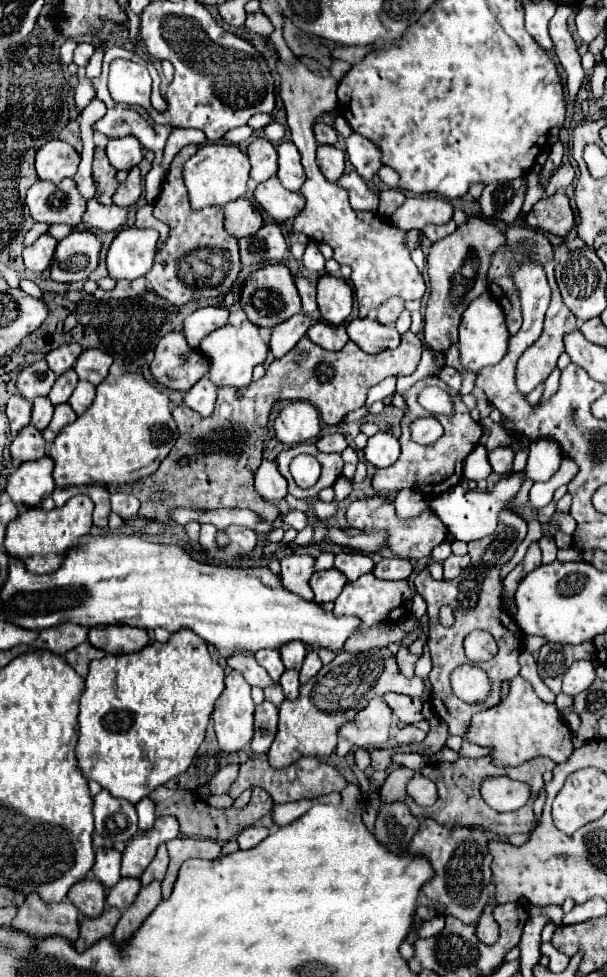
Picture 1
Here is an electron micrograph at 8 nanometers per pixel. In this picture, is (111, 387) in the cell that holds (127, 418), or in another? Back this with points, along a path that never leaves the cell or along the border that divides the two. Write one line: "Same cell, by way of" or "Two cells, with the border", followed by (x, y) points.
Same cell, by way of (129, 416)

